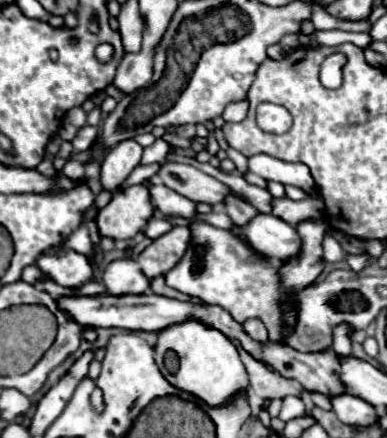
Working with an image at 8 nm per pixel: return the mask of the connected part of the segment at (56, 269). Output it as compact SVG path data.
M51 249L37 259L37 265L55 283L63 281L67 289L77 289L93 279L89 257L71 249Z

